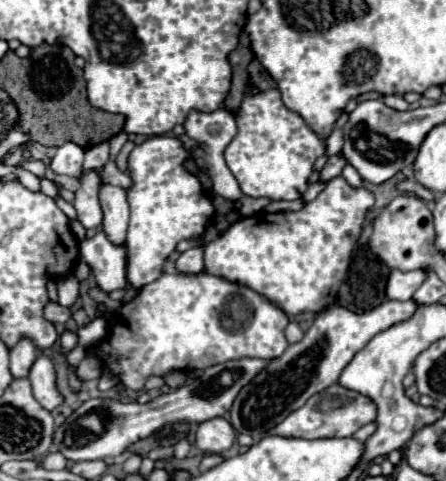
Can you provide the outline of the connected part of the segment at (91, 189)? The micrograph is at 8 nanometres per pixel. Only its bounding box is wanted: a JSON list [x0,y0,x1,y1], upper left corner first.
[75,169,103,229]

